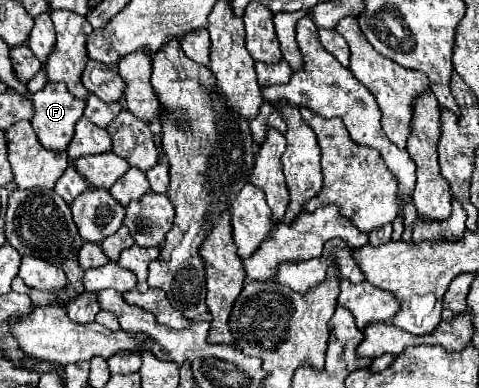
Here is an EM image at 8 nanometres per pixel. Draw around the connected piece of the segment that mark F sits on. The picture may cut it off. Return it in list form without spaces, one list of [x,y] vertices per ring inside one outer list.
[[[49,82],[43,90],[33,94],[35,126],[39,142],[47,150],[65,150],[73,138],[77,120],[83,116],[85,100],[73,98],[63,82]]]

